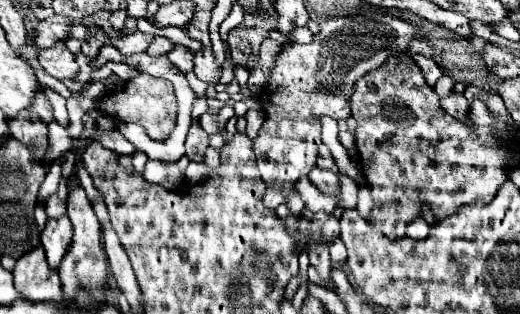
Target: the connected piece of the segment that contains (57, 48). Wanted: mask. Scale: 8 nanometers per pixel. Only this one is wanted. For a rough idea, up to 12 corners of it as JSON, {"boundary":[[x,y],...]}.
{"boundary":[[60,41],[38,53],[44,71],[72,79],[80,71],[74,55]]}

